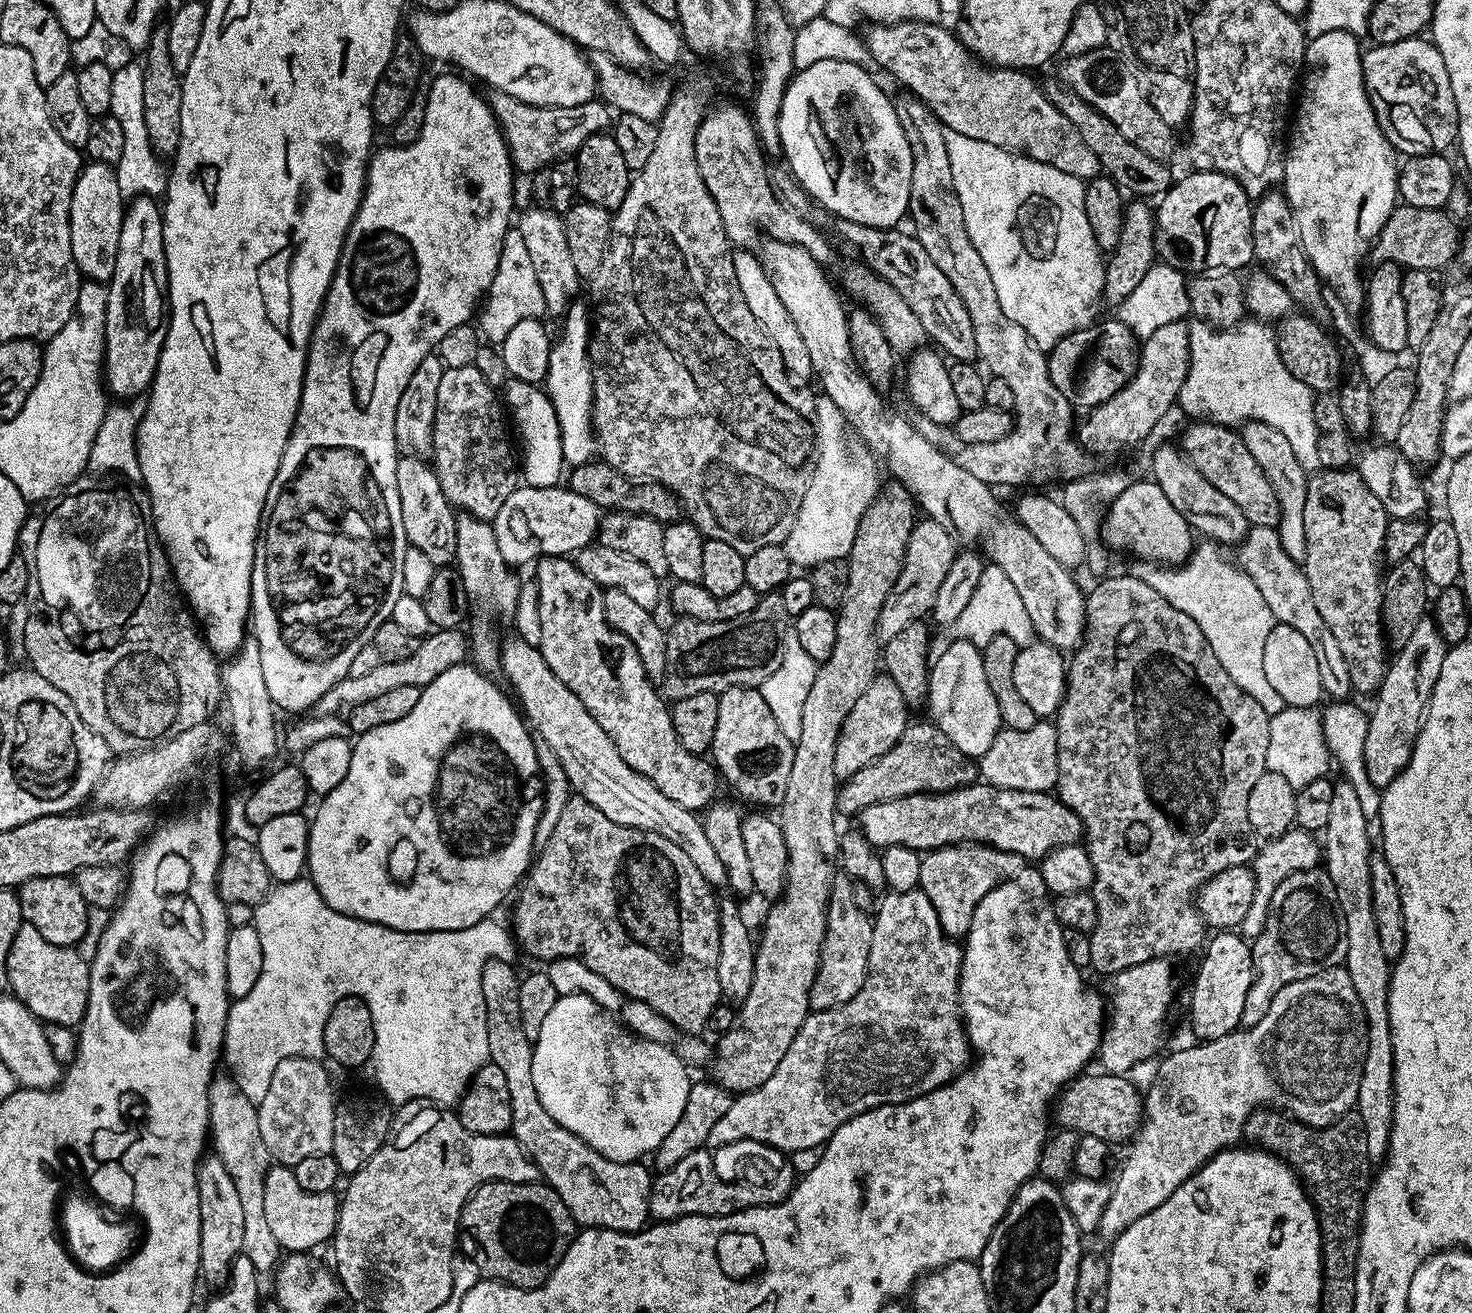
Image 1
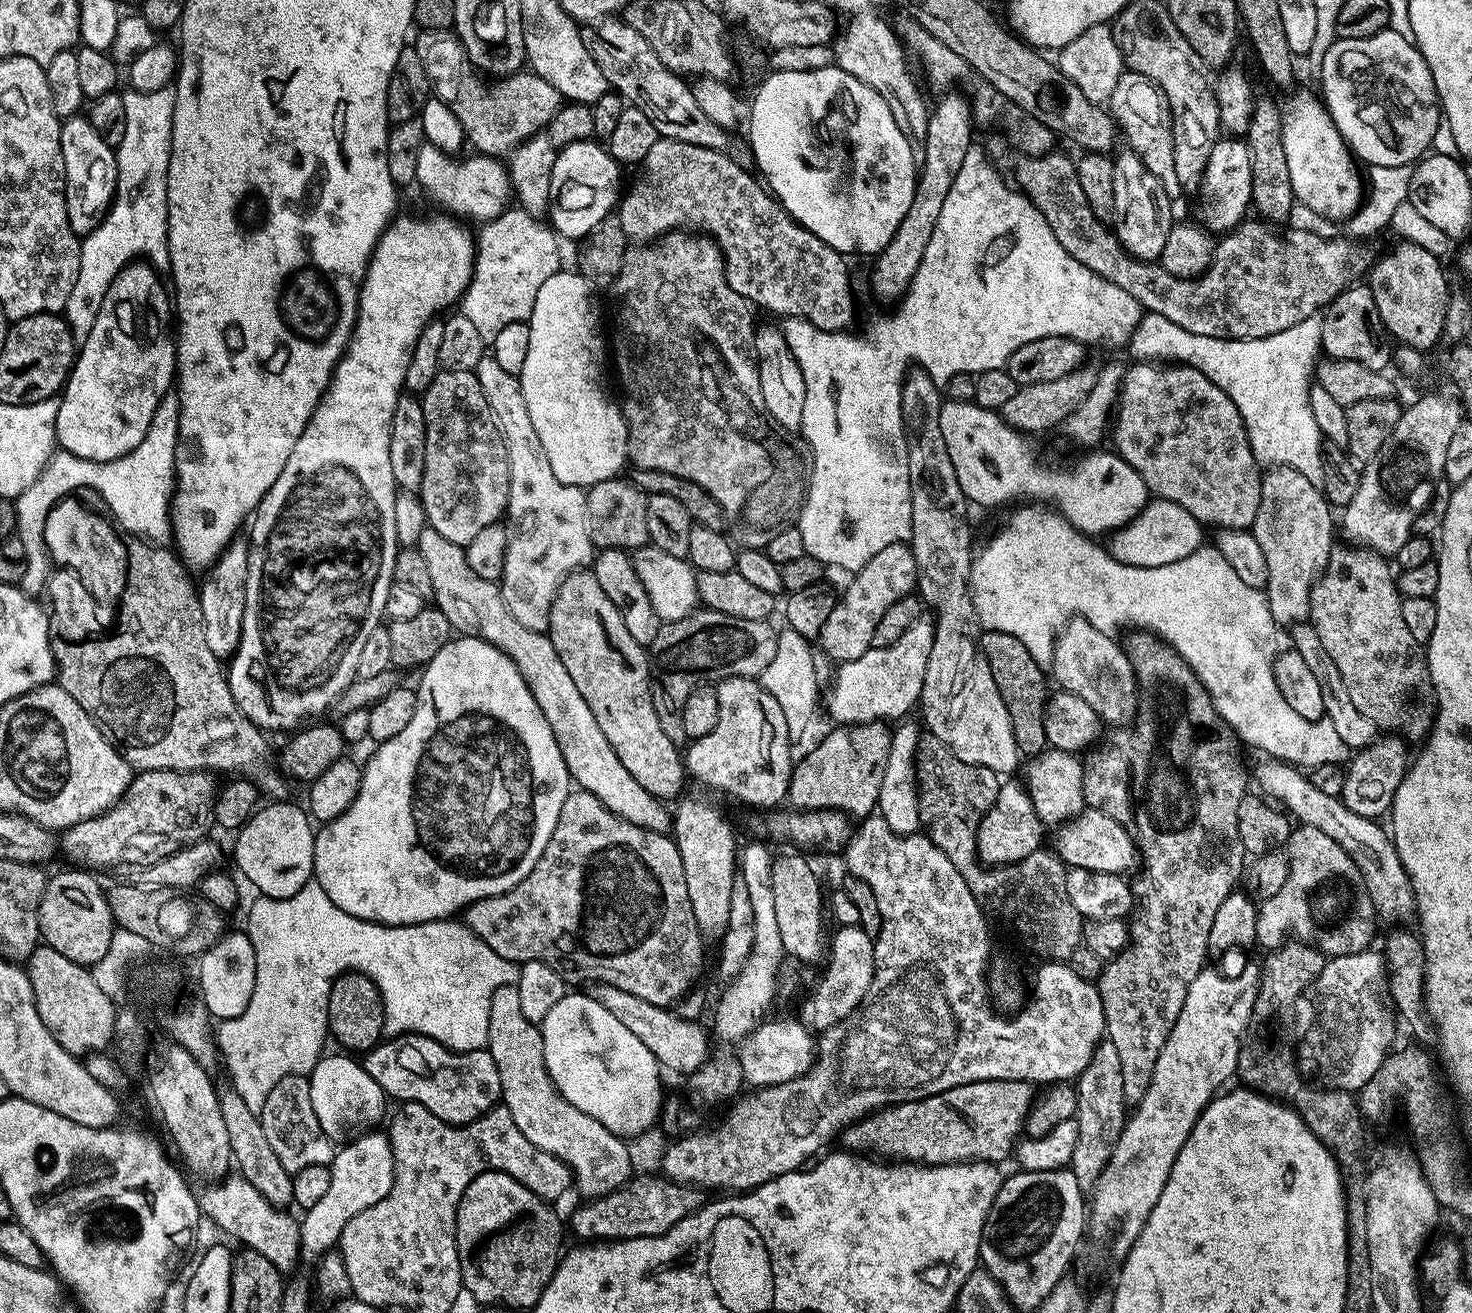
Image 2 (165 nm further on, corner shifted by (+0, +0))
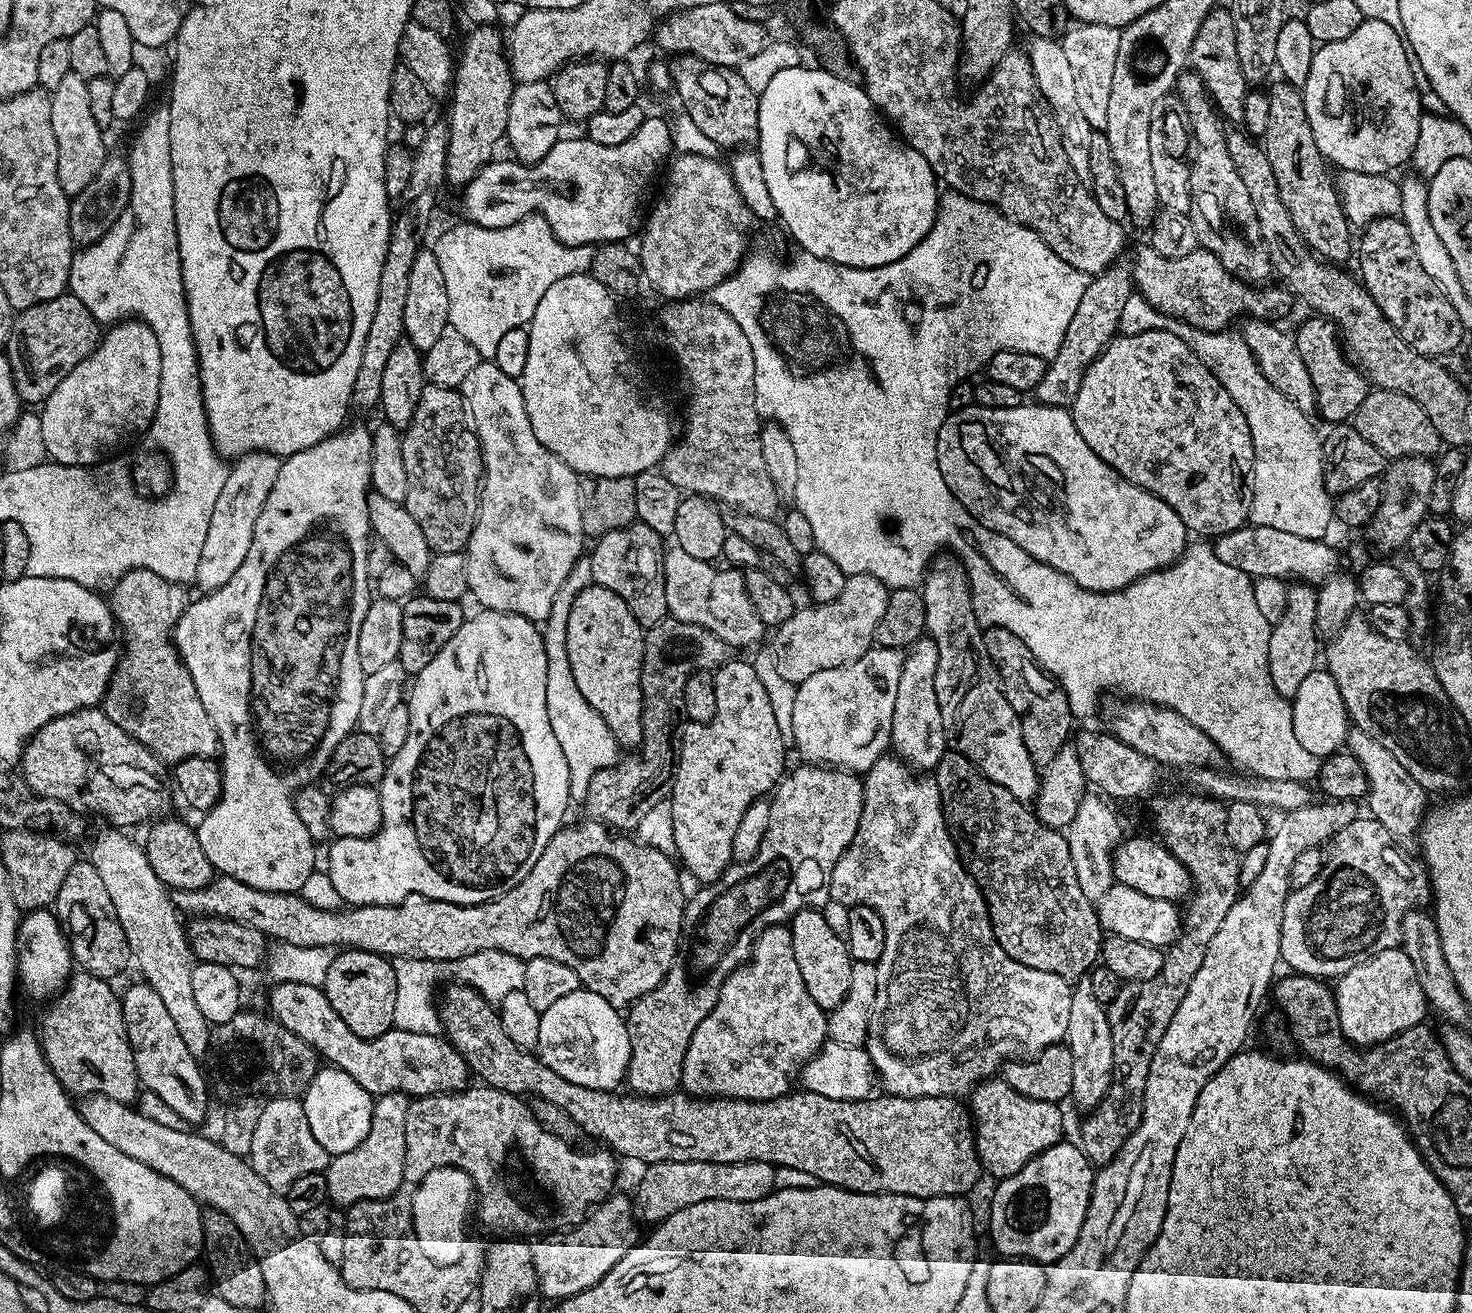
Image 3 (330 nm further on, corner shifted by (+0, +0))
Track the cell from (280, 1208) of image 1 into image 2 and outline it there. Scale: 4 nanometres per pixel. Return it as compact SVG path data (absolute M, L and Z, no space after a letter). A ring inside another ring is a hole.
M224 1082L224 1085L221 1083L217 1087L216 1093L218 1094L218 1106L222 1110L222 1119L230 1137L232 1158L239 1175L244 1176L246 1182L250 1182L250 1186L254 1186L254 1190L258 1190L258 1194L262 1194L262 1198L266 1198L266 1202L270 1202L281 1210L287 1209L292 1204L292 1173L284 1169L282 1162L278 1162L274 1150L270 1150L270 1142L266 1142L266 1130L262 1130L262 1122L258 1113L250 1110L250 1106L246 1106L246 1102L242 1102L238 1090L234 1090L231 1083Z

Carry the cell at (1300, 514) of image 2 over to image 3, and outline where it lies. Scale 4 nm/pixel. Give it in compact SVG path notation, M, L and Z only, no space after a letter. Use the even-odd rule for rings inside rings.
M1296 582L1289 587L1286 598L1286 614L1278 618L1278 622L1272 625L1270 634L1270 654L1268 655L1268 669L1270 670L1270 682L1274 690L1285 698L1291 698L1298 694L1298 686L1306 679L1306 674L1317 671L1316 655L1321 655L1322 644L1316 634L1316 615L1318 614L1318 602L1316 601L1317 589L1311 583Z

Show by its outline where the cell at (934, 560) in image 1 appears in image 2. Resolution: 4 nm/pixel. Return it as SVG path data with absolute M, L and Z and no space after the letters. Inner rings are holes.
M890 542L883 550L878 550L862 570L851 577L848 589L837 599L834 610L830 610L830 618L826 618L826 626L822 626L822 634L818 637L818 645L835 662L862 658L872 648L874 626L882 619L882 614L898 602L898 598L913 595L916 588L916 562L911 547L904 542Z

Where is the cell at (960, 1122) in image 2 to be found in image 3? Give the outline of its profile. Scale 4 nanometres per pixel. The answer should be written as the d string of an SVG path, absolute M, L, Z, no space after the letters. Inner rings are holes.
M452 982L452 985L439 997L438 1011L440 1013L440 1027L443 1035L462 1054L462 1058L468 1063L471 1075L476 1076L477 1081L483 1082L489 1088L497 1088L503 1092L513 1092L515 1096L521 1098L536 1097L554 1106L572 1120L577 1129L580 1128L588 1136L601 1136L603 1143L617 1157L629 1156L632 1160L641 1160L641 1165L657 1164L658 1162L706 1162L707 1164L737 1164L747 1160L757 1160L766 1162L780 1170L792 1169L794 1171L805 1171L810 1174L821 1185L834 1188L845 1188L848 1192L885 1192L886 1194L902 1194L903 1196L913 1196L914 1198L938 1198L939 1196L959 1196L963 1197L964 1192L968 1192L982 1177L980 1159L976 1153L976 1133L972 1123L972 1117L969 1109L960 1105L961 1101L955 1096L894 1096L891 1094L876 1094L867 1100L839 1100L838 1098L826 1098L823 1094L814 1094L807 1090L793 1090L787 1092L785 1096L779 1096L773 1100L721 1100L719 1098L693 1098L683 1090L669 1092L662 1096L637 1096L627 1094L628 1096L616 1096L615 1091L601 1090L599 1088L587 1088L578 1086L574 1082L566 1082L562 1074L554 1074L550 1066L543 1064L539 1055L535 1051L527 1048L519 1048L514 1042L510 1042L510 1034L502 1030L500 1013L480 992L476 992L468 984Z

